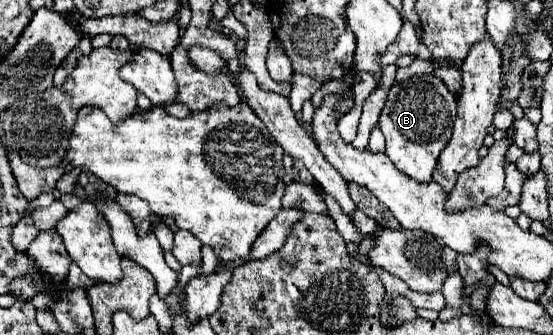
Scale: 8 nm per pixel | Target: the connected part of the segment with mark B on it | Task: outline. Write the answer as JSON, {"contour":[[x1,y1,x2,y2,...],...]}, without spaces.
{"contour":[[433,74,413,76,401,84,391,86,383,114,379,118,379,128,387,140,385,154,391,158,395,168,417,182,425,184,431,182,437,158,441,150,449,144,455,114,457,114,455,96]]}

